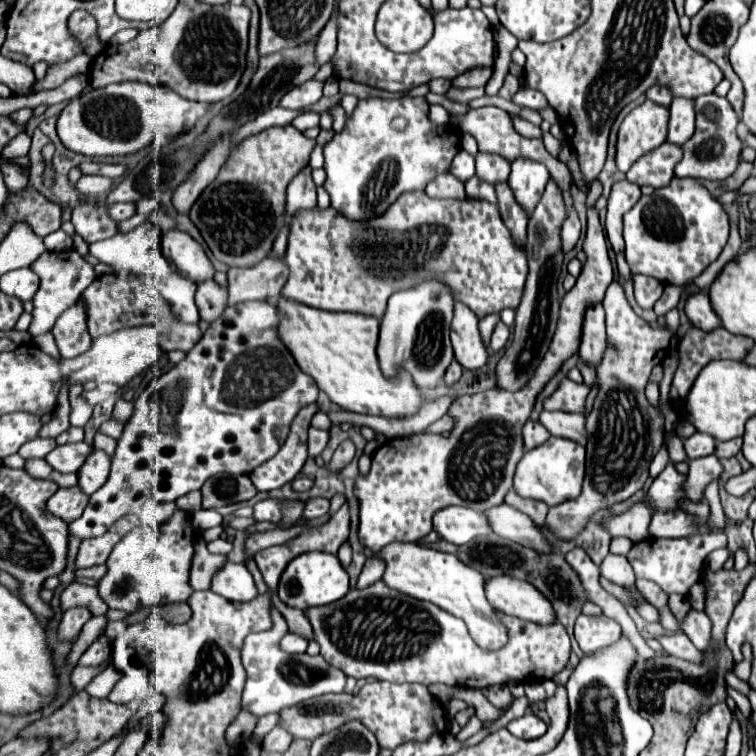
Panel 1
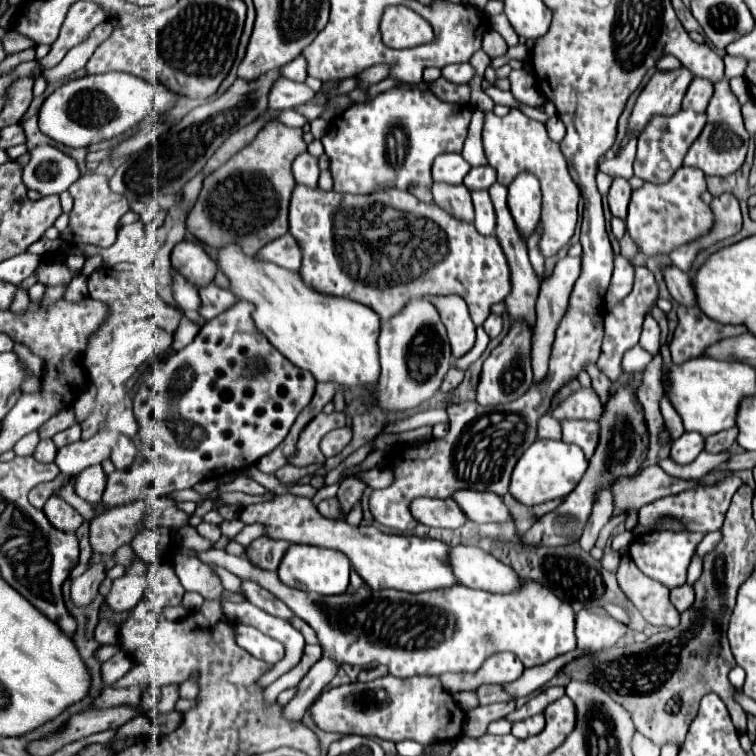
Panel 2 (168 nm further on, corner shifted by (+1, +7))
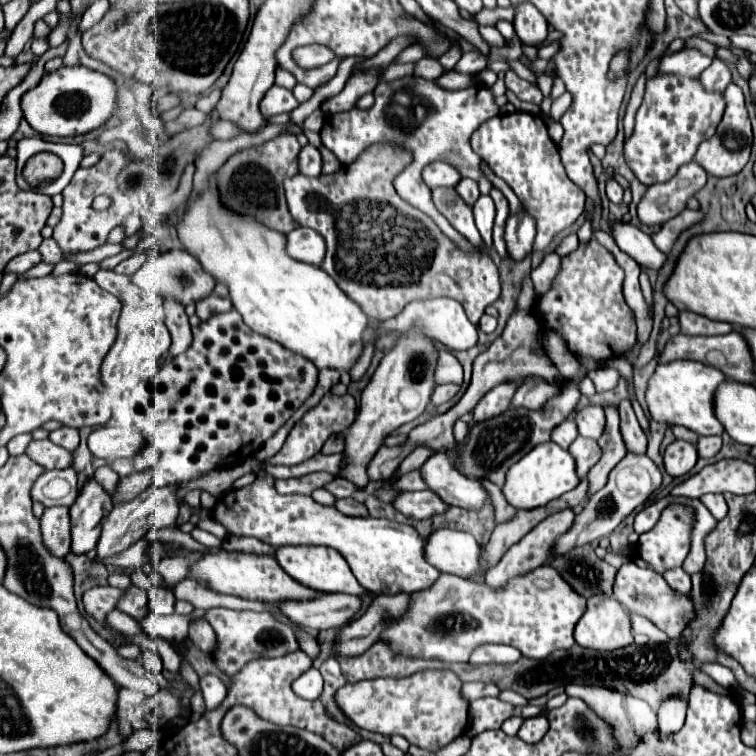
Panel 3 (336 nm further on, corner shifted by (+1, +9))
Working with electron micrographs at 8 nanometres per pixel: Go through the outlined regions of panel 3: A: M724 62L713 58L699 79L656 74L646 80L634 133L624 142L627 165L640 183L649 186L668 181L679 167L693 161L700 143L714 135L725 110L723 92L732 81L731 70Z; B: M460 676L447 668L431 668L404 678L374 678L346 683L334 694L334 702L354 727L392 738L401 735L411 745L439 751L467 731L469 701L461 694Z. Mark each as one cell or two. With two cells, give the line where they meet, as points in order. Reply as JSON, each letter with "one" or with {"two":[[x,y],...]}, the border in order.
{"A":{"two":[[699,79],[699,84],[705,89],[722,92]]},"B":"one"}

